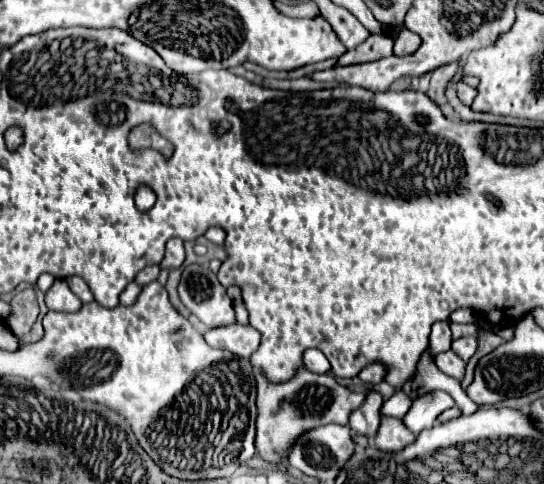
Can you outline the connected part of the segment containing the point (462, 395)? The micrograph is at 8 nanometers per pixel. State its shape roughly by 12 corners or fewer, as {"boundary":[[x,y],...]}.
{"boundary":[[428,352],[414,378],[404,384],[408,396],[444,390],[456,400],[462,414],[480,408],[468,398],[458,380],[436,368]]}

